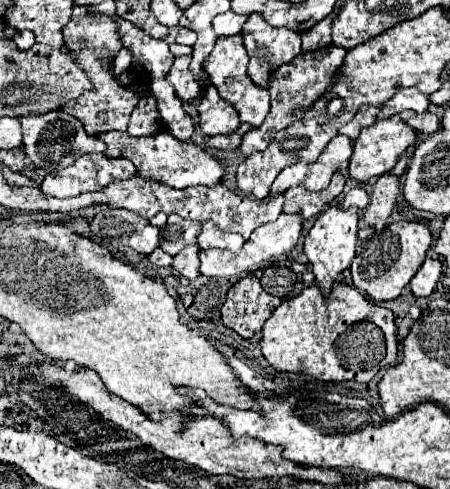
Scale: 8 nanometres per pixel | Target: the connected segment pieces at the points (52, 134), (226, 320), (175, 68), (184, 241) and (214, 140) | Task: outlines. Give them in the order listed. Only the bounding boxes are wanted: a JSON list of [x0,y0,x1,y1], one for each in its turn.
[[19,109,105,173],[221,273,283,339],[167,55,201,103],[159,213,201,255],[211,125,249,149]]

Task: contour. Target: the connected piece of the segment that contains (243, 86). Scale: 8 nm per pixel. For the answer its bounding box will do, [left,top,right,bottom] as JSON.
[205,35,269,127]

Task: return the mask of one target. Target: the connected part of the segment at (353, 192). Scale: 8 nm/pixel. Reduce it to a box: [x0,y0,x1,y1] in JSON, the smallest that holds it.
[341,187,369,209]

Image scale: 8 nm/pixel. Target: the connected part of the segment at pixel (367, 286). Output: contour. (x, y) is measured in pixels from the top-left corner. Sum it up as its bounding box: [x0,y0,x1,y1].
[351,221,431,301]

